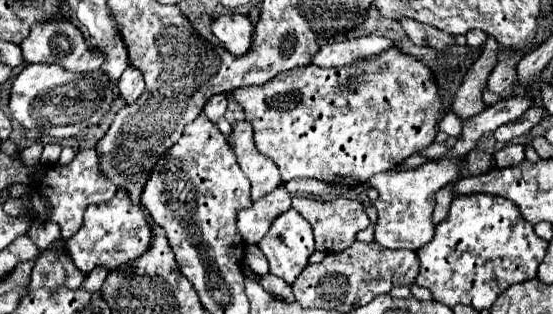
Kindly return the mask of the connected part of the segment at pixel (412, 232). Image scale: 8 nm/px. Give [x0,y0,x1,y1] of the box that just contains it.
[369,95,533,251]

